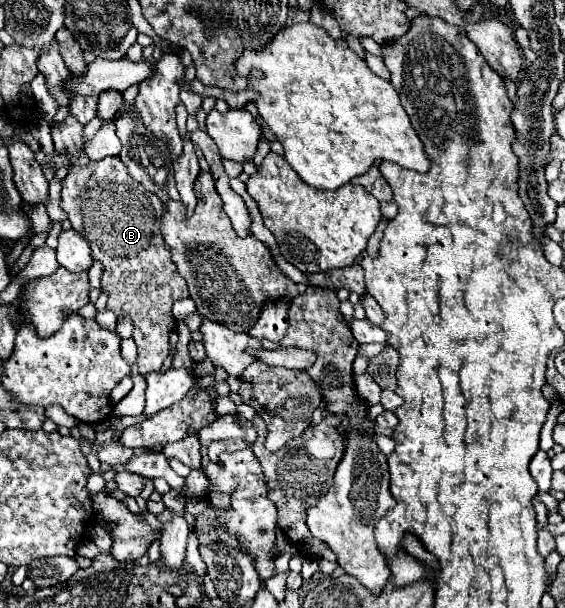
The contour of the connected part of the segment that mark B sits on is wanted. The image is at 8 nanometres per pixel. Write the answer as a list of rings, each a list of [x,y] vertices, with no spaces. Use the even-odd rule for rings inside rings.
[[[118,156],[91,161],[87,169],[73,169],[61,183],[61,209],[67,213],[71,227],[89,241],[93,259],[103,263],[101,289],[109,295],[107,309],[113,311],[117,319],[125,313],[133,321],[139,373],[159,371],[169,355],[169,335],[176,327],[171,307],[177,299],[189,297],[187,283],[177,275],[171,249],[163,241],[163,203],[157,195],[131,179]]]

